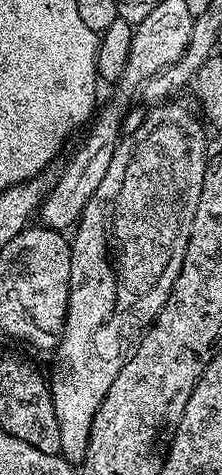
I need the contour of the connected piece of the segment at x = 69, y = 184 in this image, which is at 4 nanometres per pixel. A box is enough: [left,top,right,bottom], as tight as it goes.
[38,103,124,232]

